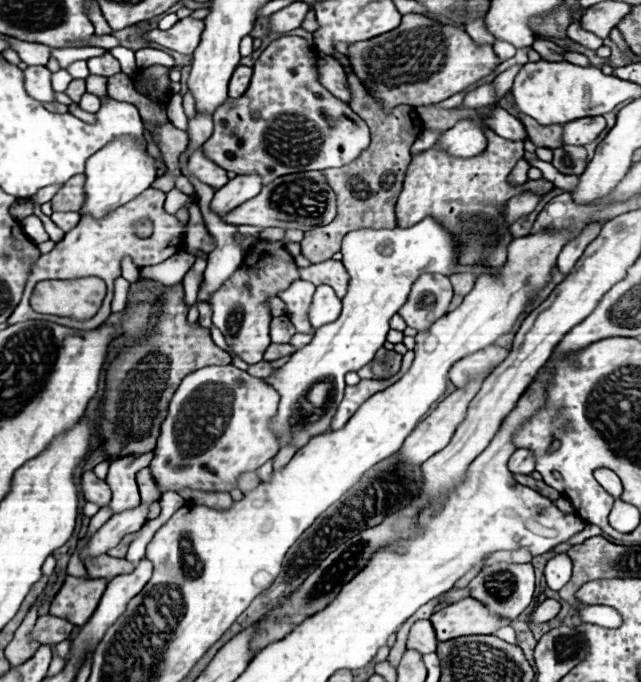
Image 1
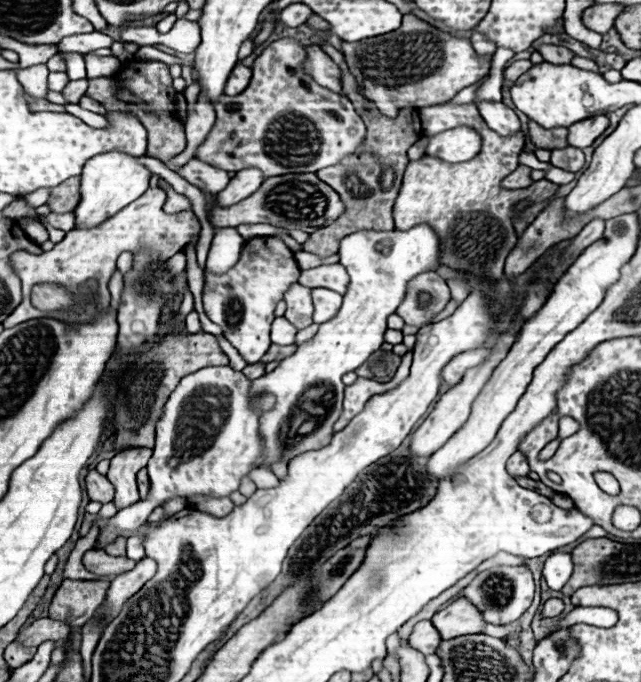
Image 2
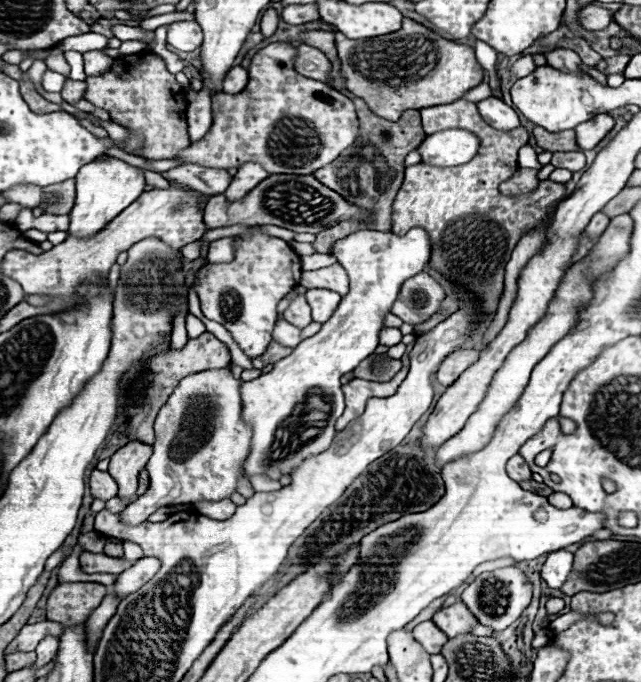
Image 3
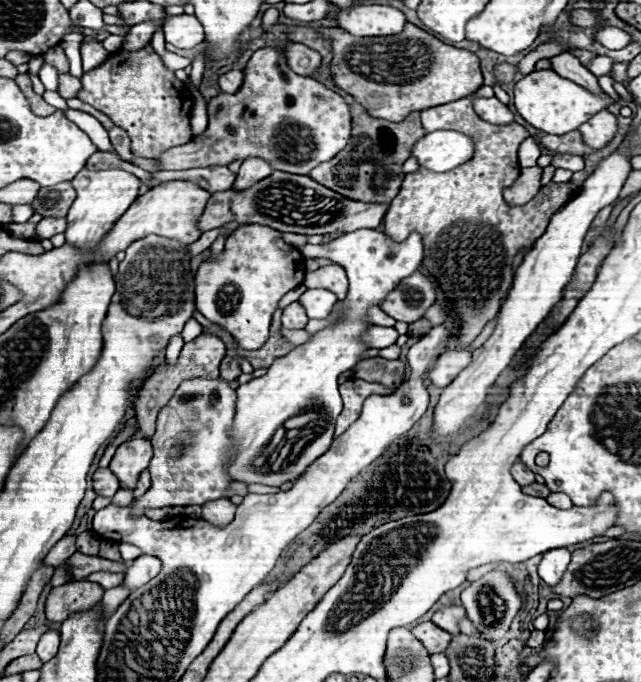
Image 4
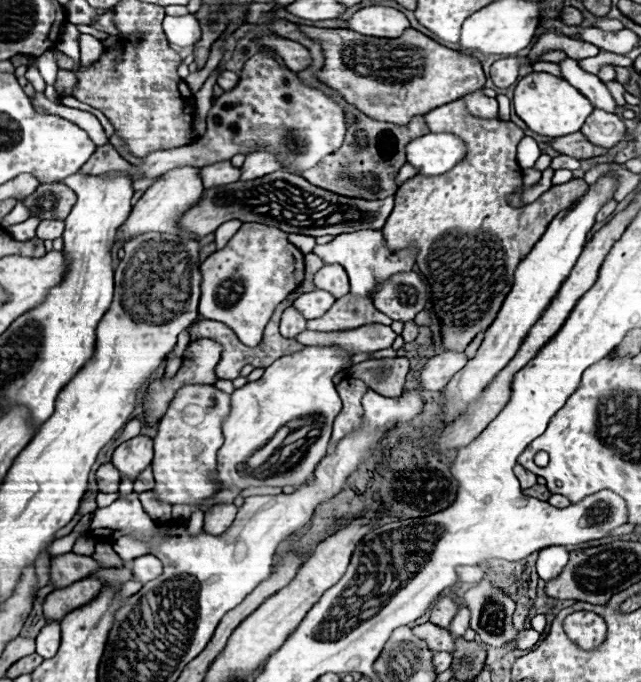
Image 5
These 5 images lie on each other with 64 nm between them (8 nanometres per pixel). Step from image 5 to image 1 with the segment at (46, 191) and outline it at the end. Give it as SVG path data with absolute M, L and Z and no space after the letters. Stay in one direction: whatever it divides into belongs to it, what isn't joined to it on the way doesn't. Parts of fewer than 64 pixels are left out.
M76 174L74 178L70 178L52 198L52 210L54 212L70 212L70 210L78 212L86 202L84 184L86 184L84 174Z

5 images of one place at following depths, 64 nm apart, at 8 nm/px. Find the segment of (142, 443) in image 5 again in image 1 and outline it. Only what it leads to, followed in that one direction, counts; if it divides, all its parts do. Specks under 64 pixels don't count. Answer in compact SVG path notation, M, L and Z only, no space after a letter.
M142 454L138 458L126 456L110 462L110 472L106 478L106 484L112 490L112 502L110 510L112 514L120 514L124 510L134 510L134 506L139 506L140 494L136 483L136 474L142 468L148 468L152 462L154 454Z

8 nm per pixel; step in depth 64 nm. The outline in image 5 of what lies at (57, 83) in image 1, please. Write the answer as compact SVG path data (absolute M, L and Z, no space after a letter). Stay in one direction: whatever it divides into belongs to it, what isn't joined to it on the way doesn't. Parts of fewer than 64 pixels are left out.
M48 50L48 52L46 52L46 54L42 54L42 56L38 56L38 70L40 70L40 74L42 74L44 82L46 82L46 84L50 84L50 86L54 86L58 66L56 66L56 60L54 60L52 50Z

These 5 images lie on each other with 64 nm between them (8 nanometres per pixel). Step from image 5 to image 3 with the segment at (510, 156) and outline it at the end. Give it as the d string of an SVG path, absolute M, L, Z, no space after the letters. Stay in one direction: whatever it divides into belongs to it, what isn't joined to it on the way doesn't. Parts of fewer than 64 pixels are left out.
M466 100L422 108L420 114L426 134L446 128L464 128L477 136L480 147L478 154L462 166L440 168L422 162L408 166L404 184L394 200L392 232L406 234L406 230L416 226L426 228L430 240L434 240L430 266L442 272L452 284L466 284L460 288L464 288L468 296L476 296L478 300L482 300L476 302L480 312L490 314L494 312L504 288L504 266L514 246L528 230L536 228L538 222L542 222L546 214L562 200L564 186L544 180L538 184L536 190L528 194L504 196L500 194L498 186L516 172L518 150L530 138L524 126L518 126L510 132L494 130L480 118L476 104Z

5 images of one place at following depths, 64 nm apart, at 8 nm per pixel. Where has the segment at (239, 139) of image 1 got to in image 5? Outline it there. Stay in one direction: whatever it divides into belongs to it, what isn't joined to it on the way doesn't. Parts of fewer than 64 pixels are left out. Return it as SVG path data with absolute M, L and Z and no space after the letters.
M264 50L244 64L238 86L214 100L206 122L206 134L192 144L152 152L134 168L142 178L154 178L180 166L204 168L230 160L236 154L266 150L276 154L284 170L302 172L338 150L346 136L346 116L342 106L322 90L300 82L292 70L280 66L274 56Z

